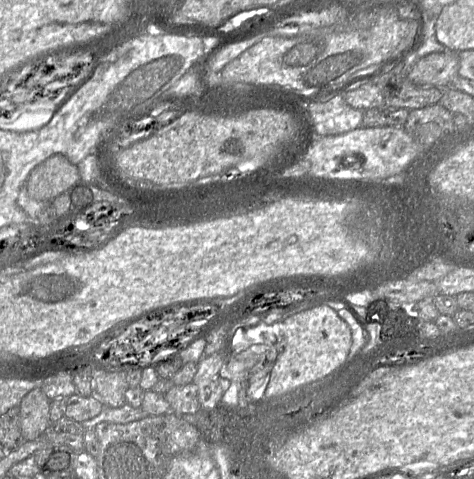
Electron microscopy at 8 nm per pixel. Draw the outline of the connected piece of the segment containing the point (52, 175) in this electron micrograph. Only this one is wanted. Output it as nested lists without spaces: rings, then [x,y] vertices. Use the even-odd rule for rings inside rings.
[[[55,154],[37,165],[26,180],[26,192],[38,201],[51,201],[80,182],[77,165]]]

